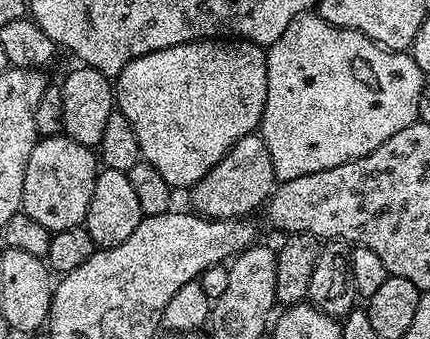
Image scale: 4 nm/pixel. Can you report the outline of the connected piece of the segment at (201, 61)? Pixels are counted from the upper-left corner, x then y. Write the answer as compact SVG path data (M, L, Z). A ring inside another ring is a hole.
M222 37L195 39L193 43L149 51L128 61L113 84L116 109L134 127L142 159L151 163L172 189L193 188L233 149L240 137L259 130L268 97L266 51L246 39L226 41Z

